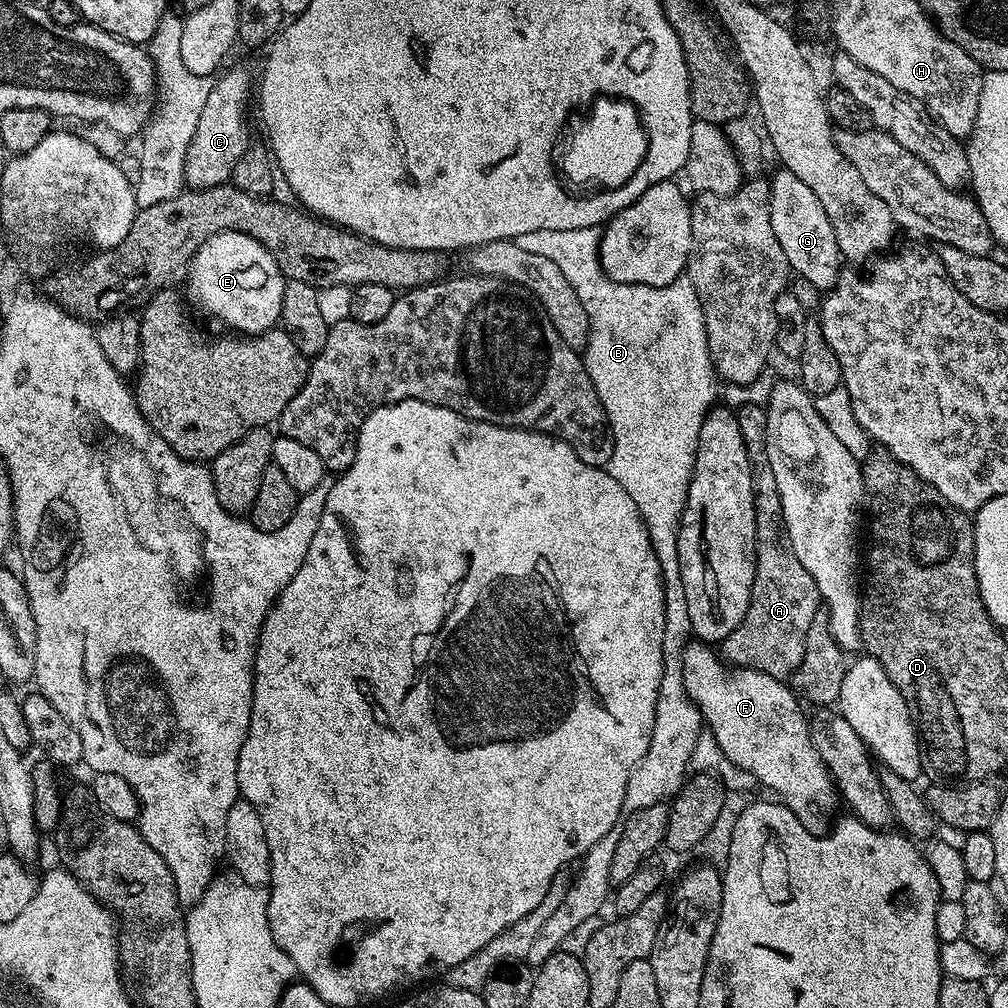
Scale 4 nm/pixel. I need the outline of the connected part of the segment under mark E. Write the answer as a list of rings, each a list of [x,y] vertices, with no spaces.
[[[220,232],[220,244],[207,240],[196,252],[186,269],[188,276],[187,299],[197,304],[208,316],[221,320],[225,329],[236,334],[259,336],[269,328],[277,327],[282,302],[280,294],[284,275],[272,260],[260,260],[260,244],[244,244],[246,234]]]

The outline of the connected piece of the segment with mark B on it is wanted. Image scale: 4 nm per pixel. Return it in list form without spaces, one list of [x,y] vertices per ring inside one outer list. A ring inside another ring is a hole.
[[[600,228],[530,230],[530,234],[518,234],[515,241],[520,249],[530,254],[542,254],[542,258],[550,258],[550,262],[554,262],[554,266],[558,266],[558,270],[566,274],[566,282],[574,286],[574,294],[578,294],[578,302],[582,302],[586,310],[588,342],[582,349],[582,359],[586,374],[590,374],[590,382],[594,384],[594,390],[606,410],[614,442],[614,450],[610,454],[606,470],[612,475],[614,482],[618,482],[618,486],[622,486],[622,490],[630,494],[634,506],[638,506],[638,514],[650,534],[650,542],[662,570],[666,602],[664,669],[650,746],[642,762],[638,762],[638,766],[630,774],[630,782],[626,782],[623,815],[629,816],[634,814],[634,810],[642,810],[645,806],[671,801],[679,792],[692,766],[694,746],[698,746],[698,738],[705,727],[704,718],[700,715],[698,706],[689,698],[684,681],[684,648],[693,639],[693,634],[690,609],[686,606],[686,590],[682,586],[678,534],[692,481],[702,422],[705,414],[717,403],[718,377],[712,364],[704,307],[696,293],[696,285],[687,278],[675,280],[666,286],[614,282],[600,265],[601,235]]]

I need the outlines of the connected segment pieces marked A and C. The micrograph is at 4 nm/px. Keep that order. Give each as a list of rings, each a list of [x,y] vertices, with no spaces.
[[[741,404],[735,409],[738,418],[738,430],[742,430],[742,442],[746,442],[746,454],[752,463],[752,493],[754,494],[754,510],[756,511],[756,569],[754,570],[754,586],[750,606],[746,610],[746,618],[719,645],[718,652],[729,665],[738,668],[753,668],[762,674],[791,677],[804,657],[806,638],[814,631],[812,624],[816,615],[821,615],[822,601],[820,591],[810,578],[810,570],[798,562],[798,554],[794,554],[794,546],[788,540],[788,531],[784,529],[782,514],[782,498],[778,494],[778,482],[774,482],[774,470],[770,470],[770,462],[766,454],[766,418],[767,411],[759,404]]]
[[[232,68],[229,72],[224,70],[212,80],[202,118],[198,118],[198,130],[194,130],[190,150],[186,150],[184,182],[189,189],[213,188],[231,181],[234,166],[250,143],[244,111],[248,108],[251,96],[253,99],[254,76],[252,80],[252,72],[248,68]]]

